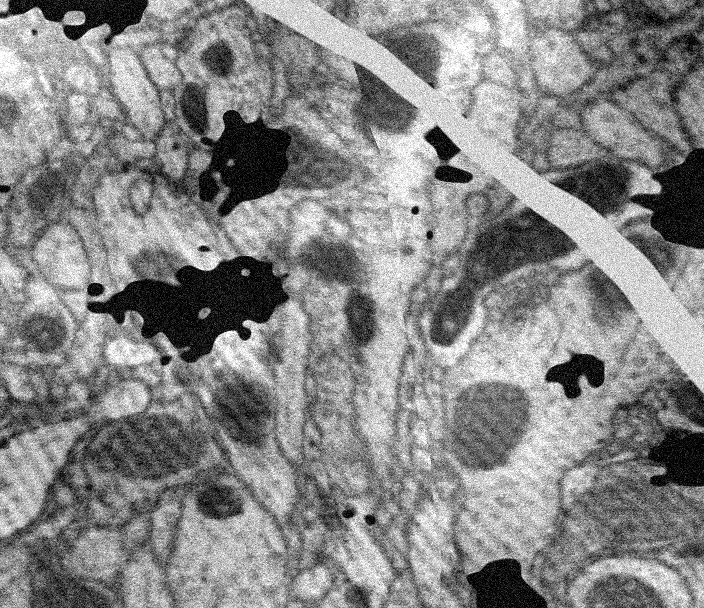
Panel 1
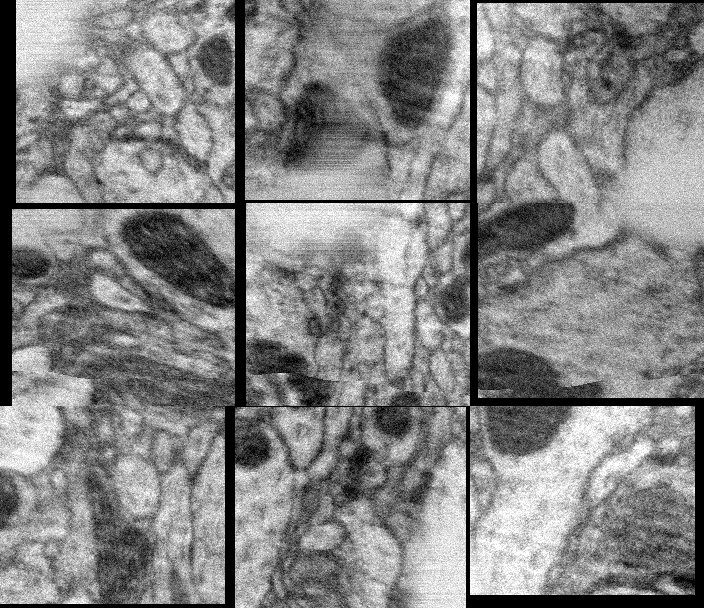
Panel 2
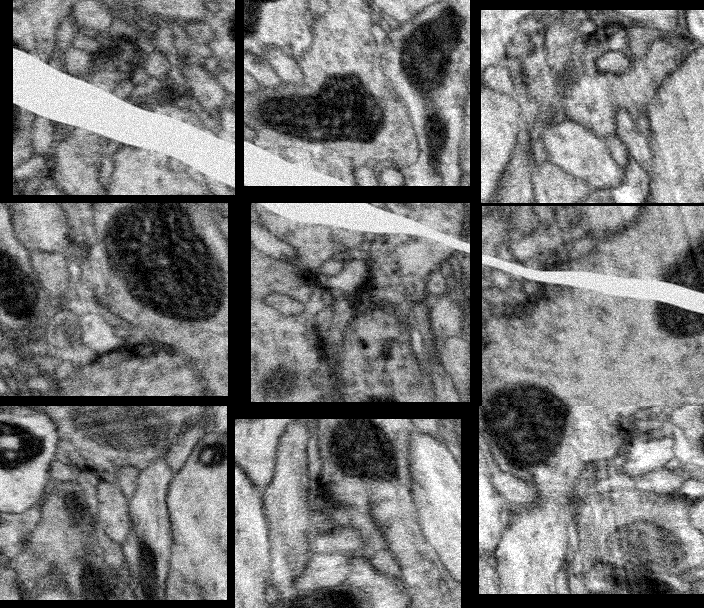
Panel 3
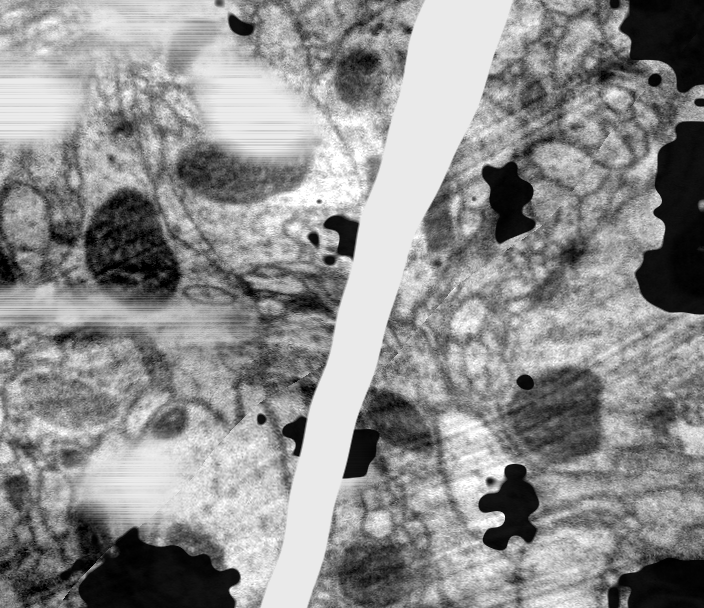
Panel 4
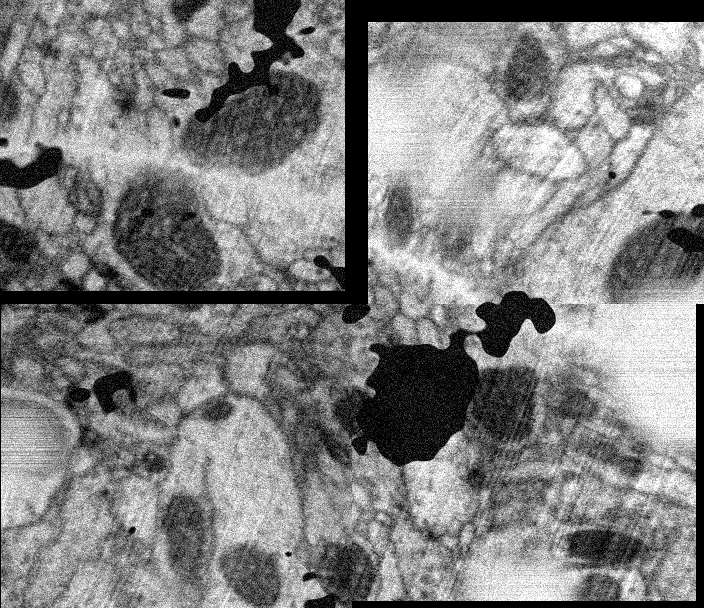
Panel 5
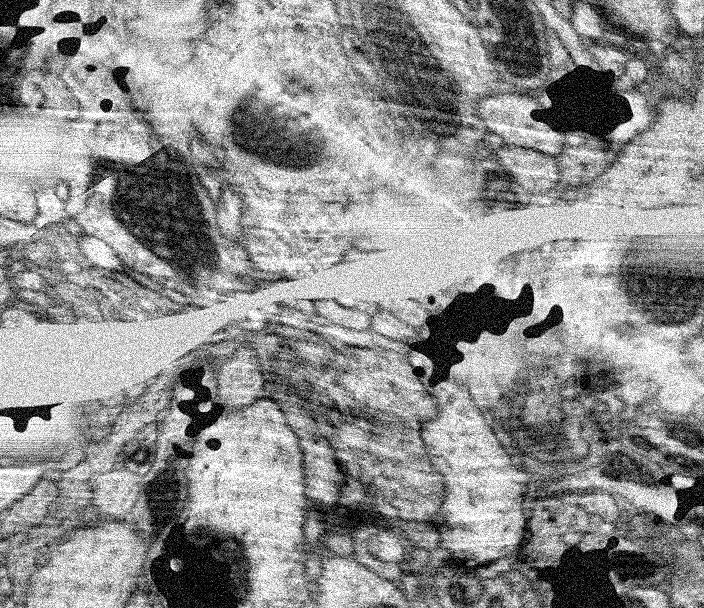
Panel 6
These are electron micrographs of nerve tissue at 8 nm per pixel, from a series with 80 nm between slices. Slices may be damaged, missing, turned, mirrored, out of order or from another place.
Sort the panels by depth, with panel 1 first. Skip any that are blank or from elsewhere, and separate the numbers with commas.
1, 2, 3, 4, 5, 6

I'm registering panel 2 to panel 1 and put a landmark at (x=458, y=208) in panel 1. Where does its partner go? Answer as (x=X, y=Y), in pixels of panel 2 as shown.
(x=444, y=210)

